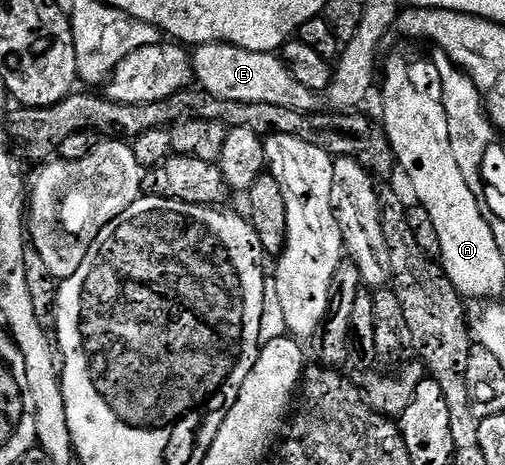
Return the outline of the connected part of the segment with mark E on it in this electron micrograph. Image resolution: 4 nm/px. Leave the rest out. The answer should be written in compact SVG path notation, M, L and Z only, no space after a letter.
M206 42L198 45L191 57L196 85L211 96L251 104L279 104L279 108L306 112L314 109L314 91L303 88L276 53L251 52L230 42Z

